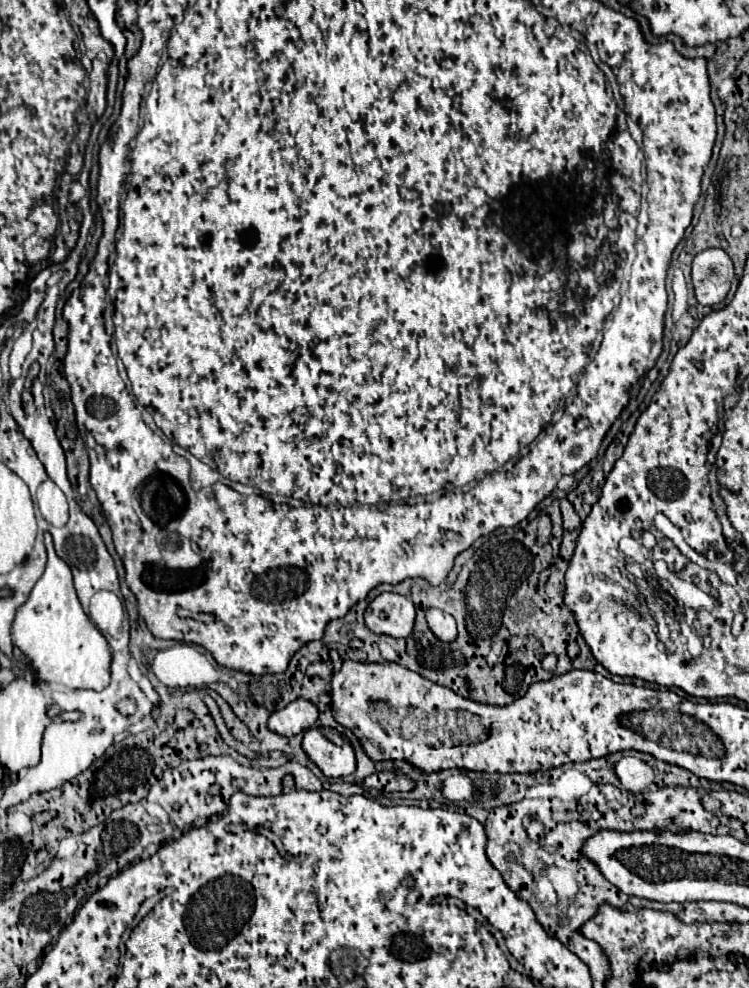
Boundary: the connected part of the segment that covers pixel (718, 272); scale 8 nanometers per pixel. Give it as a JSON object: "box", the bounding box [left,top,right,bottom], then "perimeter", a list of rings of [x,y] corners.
{"box":[691,248,733,306],"perimeter":[[[709,248],[693,258],[691,276],[699,304],[713,306],[725,300],[729,292],[733,280],[733,262],[723,248]]]}

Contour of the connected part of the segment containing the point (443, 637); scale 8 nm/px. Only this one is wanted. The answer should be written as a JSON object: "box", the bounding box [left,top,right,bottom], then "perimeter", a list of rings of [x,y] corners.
{"box":[425,608,457,644],"perimeter":[[[427,608],[425,618],[427,618],[427,624],[433,630],[433,634],[443,644],[449,644],[449,642],[457,640],[457,624],[455,624],[455,618],[451,614],[447,614],[439,608]]]}

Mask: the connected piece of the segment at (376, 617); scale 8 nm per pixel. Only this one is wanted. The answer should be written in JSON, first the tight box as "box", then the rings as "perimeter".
{"box":[365,592,415,638],"perimeter":[[[383,592],[365,610],[365,624],[375,634],[407,638],[415,624],[415,606],[401,594]]]}

